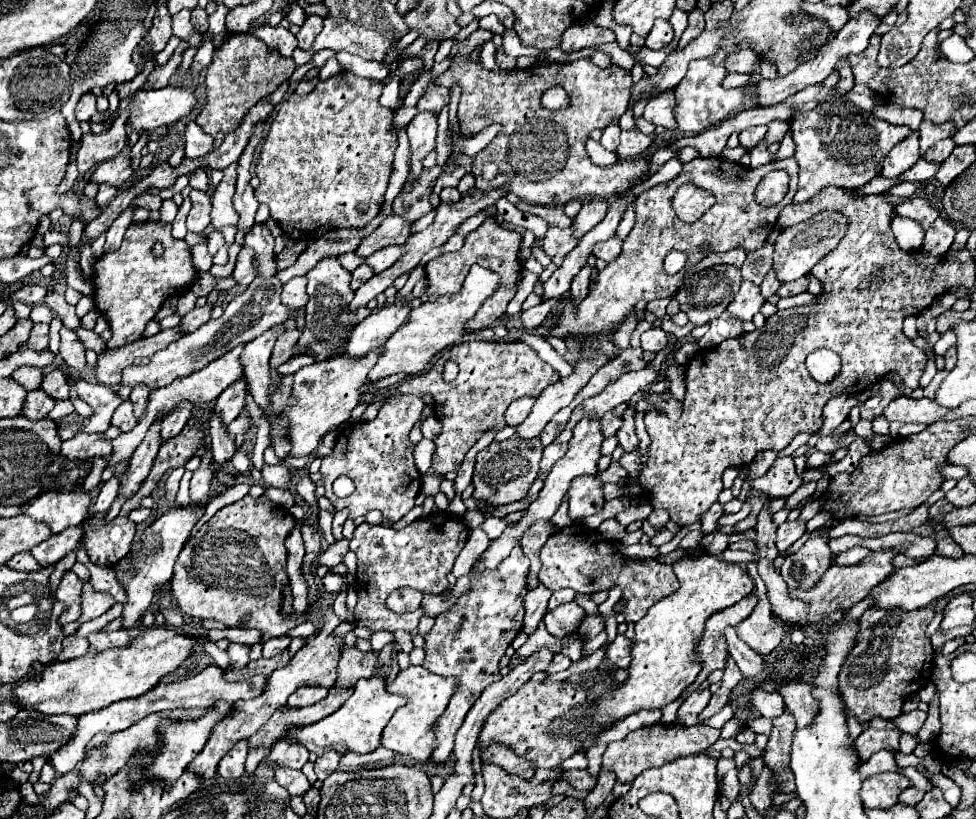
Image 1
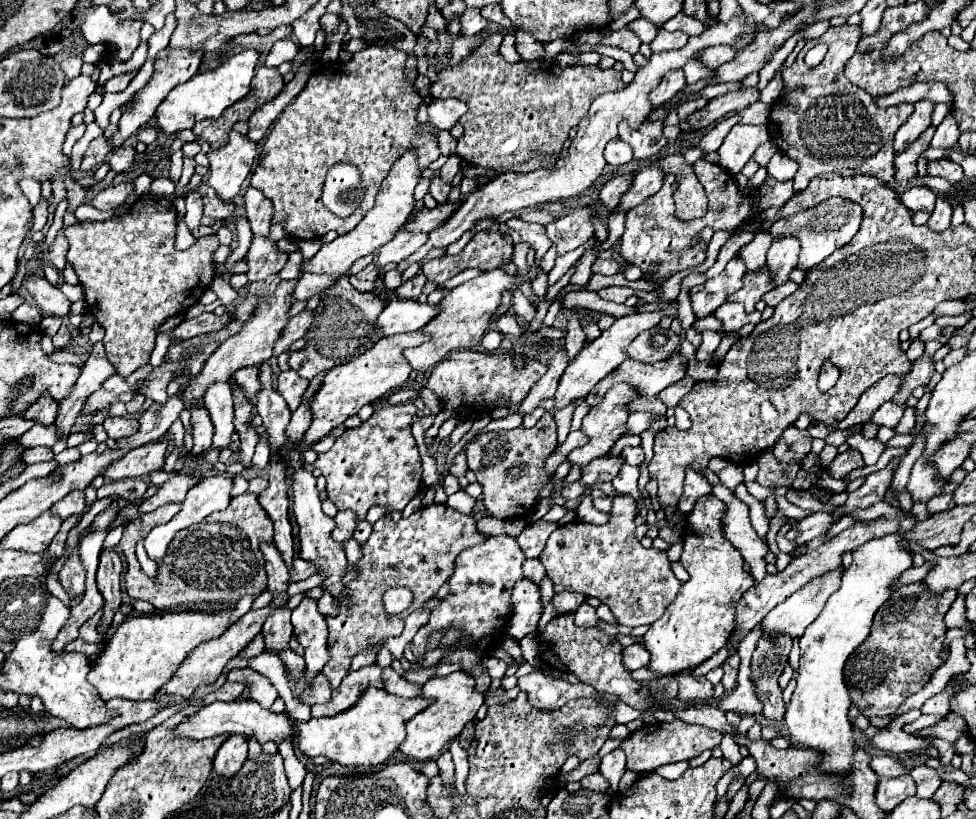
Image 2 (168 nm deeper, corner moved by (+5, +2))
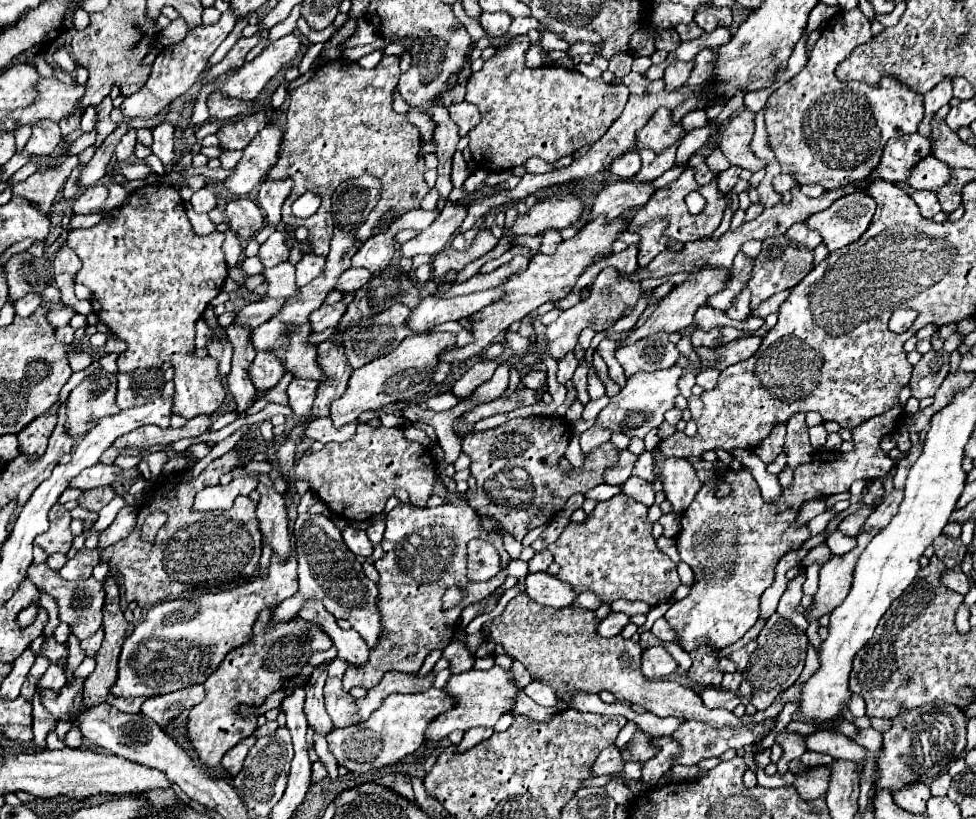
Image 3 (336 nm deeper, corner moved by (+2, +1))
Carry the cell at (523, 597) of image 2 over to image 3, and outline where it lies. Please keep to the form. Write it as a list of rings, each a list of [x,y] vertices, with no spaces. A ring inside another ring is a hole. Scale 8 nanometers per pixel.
[[[529,573],[525,579],[529,599],[535,599],[539,605],[547,607],[567,607],[575,601],[577,593],[565,581],[559,581],[555,575],[549,573]]]

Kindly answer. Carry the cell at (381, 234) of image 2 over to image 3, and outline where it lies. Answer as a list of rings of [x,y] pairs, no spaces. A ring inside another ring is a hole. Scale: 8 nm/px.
[[[303,255],[303,259],[295,265],[297,269],[297,285],[303,287],[307,285],[309,281],[313,281],[315,277],[319,277],[323,273],[323,267],[325,267],[325,257],[319,257],[319,255]]]

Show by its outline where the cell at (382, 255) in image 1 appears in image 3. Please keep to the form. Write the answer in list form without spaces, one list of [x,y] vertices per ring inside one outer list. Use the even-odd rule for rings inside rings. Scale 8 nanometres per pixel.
[[[447,201],[441,215],[433,221],[433,225],[425,231],[421,231],[415,239],[401,245],[403,257],[415,257],[415,255],[437,255],[449,239],[453,239],[459,233],[461,223],[467,217],[465,205],[455,205]]]

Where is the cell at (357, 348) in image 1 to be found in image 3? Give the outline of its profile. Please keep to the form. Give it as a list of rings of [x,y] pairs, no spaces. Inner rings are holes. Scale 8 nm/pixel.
[[[493,287],[487,291],[463,295],[463,297],[451,297],[451,299],[439,299],[439,297],[425,297],[419,307],[415,307],[409,315],[409,327],[417,333],[431,329],[439,323],[457,321],[475,315],[483,307],[499,301],[505,295],[501,287]]]

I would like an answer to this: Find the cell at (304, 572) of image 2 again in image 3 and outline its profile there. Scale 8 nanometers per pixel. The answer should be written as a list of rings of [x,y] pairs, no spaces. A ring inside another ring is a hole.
[[[273,553],[265,575],[259,573],[235,589],[175,599],[151,607],[123,643],[113,697],[155,697],[205,683],[229,651],[251,641],[253,623],[257,621],[259,611],[263,607],[279,605],[293,597],[295,591],[297,563],[291,563],[291,557],[287,561],[279,559]]]

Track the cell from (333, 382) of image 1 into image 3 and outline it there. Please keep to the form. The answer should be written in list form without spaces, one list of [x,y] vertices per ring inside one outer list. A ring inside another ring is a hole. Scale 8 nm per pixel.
[[[417,333],[407,337],[395,351],[389,355],[383,355],[359,369],[353,371],[345,395],[331,405],[331,419],[333,425],[339,429],[347,423],[353,423],[363,411],[375,411],[381,409],[389,403],[397,401],[409,401],[417,393],[425,393],[427,387],[433,383],[435,367],[439,363],[439,357],[453,349],[457,343],[457,337],[451,333],[435,333],[435,335],[425,335]]]

